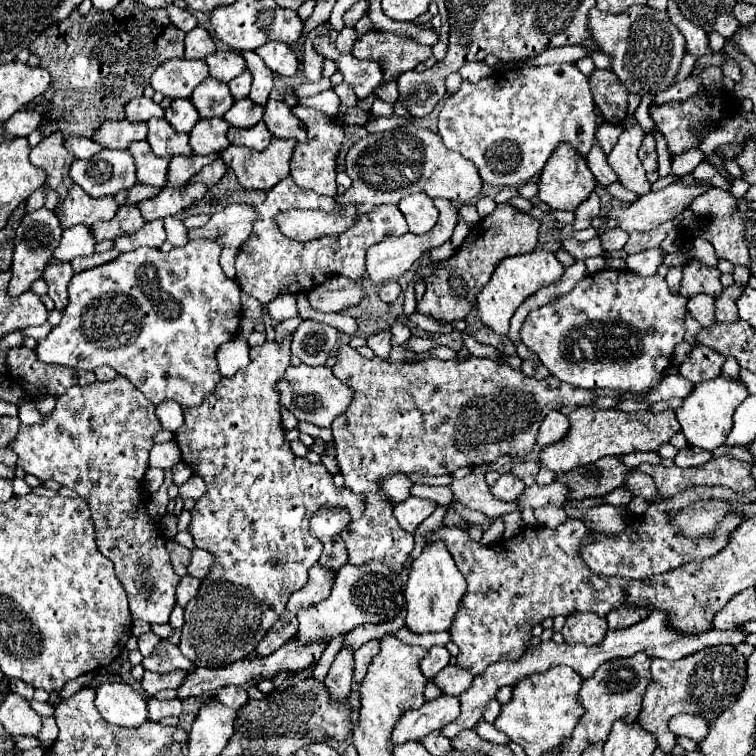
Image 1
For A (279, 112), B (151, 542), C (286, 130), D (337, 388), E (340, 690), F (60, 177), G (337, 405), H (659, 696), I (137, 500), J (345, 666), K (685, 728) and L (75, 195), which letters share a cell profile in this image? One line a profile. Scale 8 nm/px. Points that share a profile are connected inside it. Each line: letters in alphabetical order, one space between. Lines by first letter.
A C
B I
D G
E J
F
H
K
L

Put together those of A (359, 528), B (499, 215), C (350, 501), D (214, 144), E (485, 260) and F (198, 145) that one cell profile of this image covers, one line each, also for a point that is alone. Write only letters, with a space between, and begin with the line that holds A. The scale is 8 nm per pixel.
A
B E
C
D F

